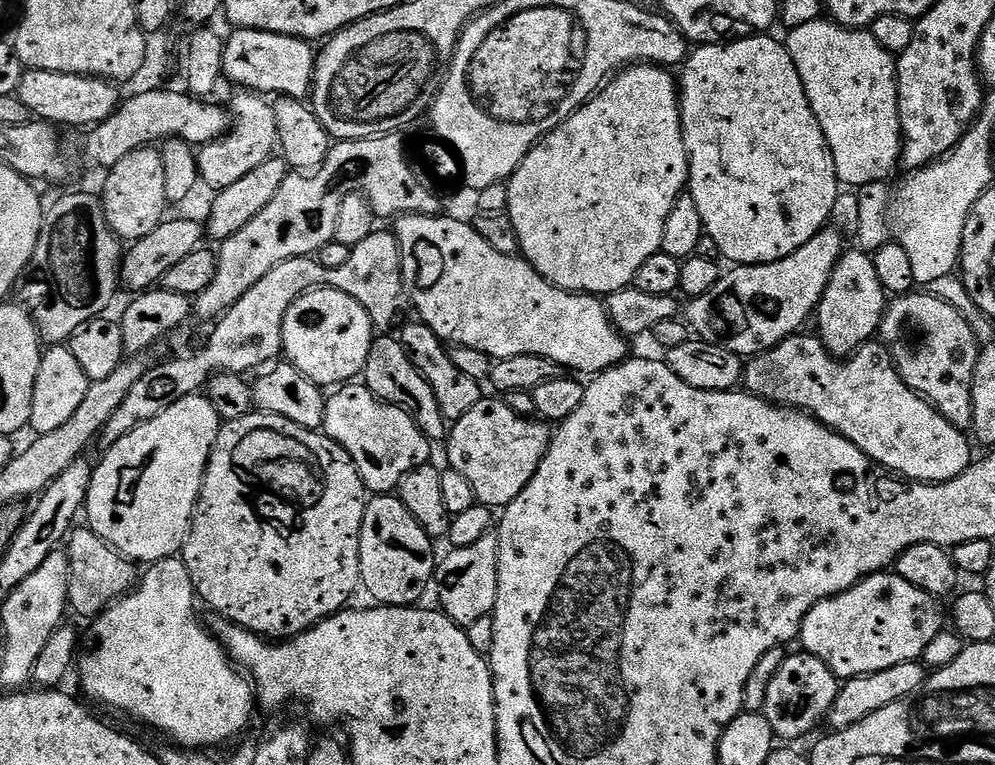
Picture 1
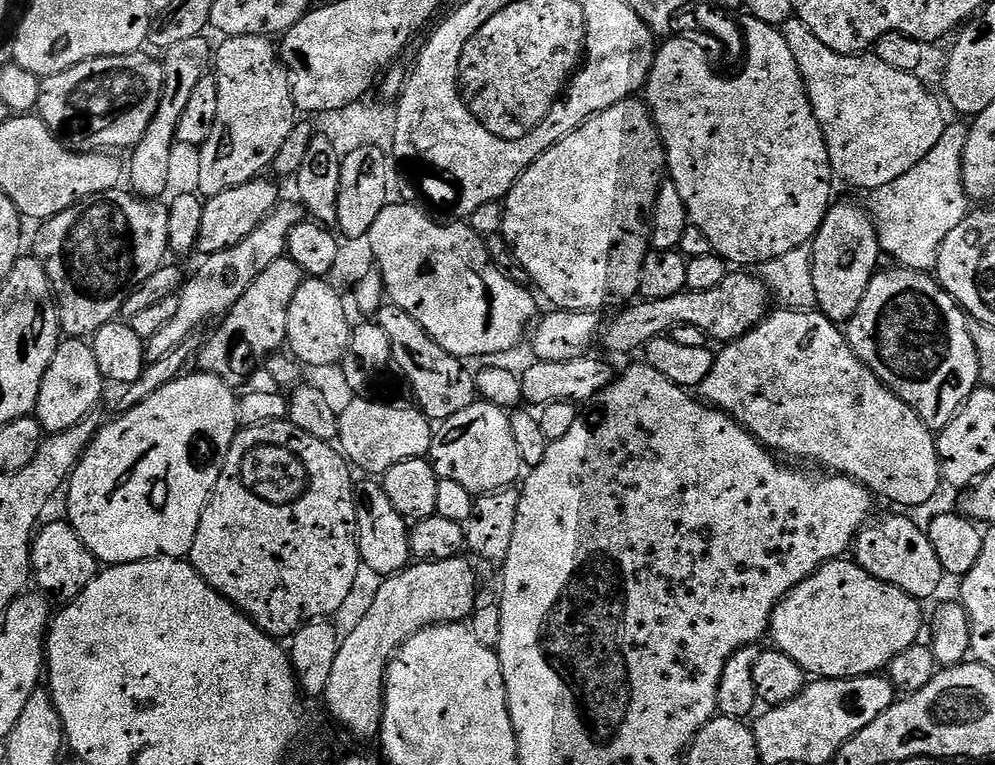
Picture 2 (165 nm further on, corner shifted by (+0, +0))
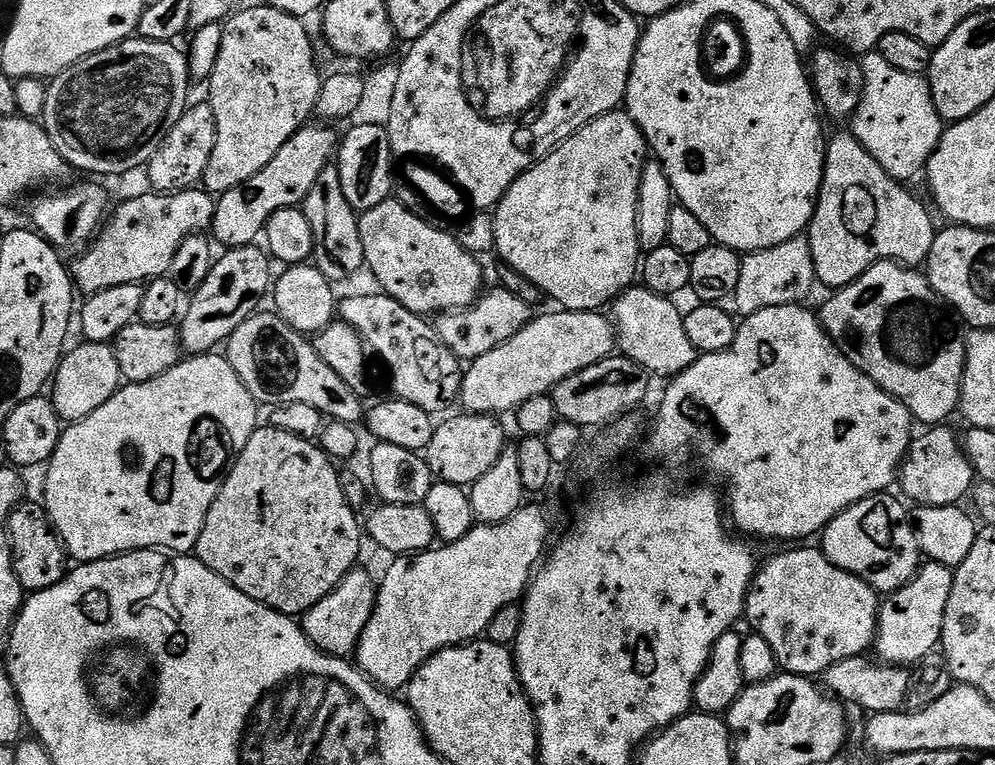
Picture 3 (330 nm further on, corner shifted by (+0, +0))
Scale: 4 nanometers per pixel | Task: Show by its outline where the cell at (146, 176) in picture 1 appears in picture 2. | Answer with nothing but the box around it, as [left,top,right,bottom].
[126,34,214,198]

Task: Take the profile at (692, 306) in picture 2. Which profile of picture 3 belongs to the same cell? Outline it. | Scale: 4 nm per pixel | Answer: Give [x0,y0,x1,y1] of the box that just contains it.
[459,311,617,416]

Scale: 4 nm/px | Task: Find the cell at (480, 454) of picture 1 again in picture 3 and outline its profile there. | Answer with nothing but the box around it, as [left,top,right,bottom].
[426,414,504,486]

